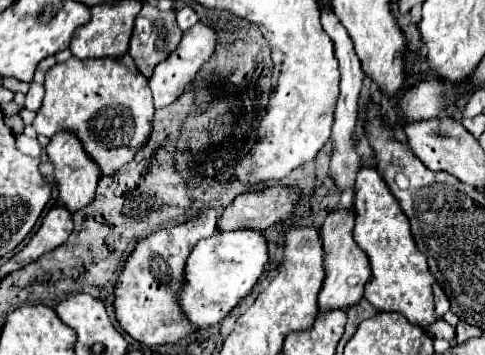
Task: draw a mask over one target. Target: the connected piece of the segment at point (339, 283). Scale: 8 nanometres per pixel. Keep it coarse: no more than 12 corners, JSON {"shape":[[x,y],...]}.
{"shape":[[336,208],[320,230],[326,280],[318,308],[348,310],[364,298],[366,254],[354,214]]}

